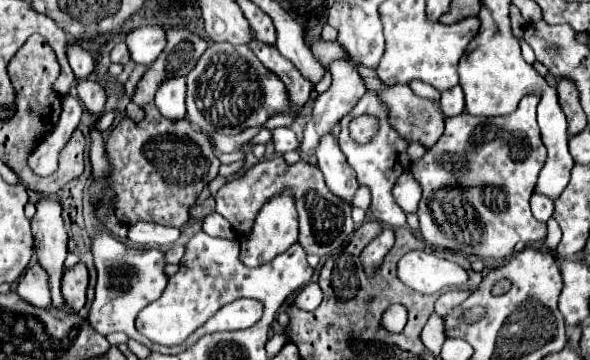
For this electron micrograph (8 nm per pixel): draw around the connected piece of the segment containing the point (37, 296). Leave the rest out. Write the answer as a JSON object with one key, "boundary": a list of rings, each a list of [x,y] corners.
{"boundary":[[[31,264],[25,270],[21,282],[17,284],[17,294],[37,308],[47,308],[51,304],[51,292],[47,290],[47,274],[39,264]]]}

